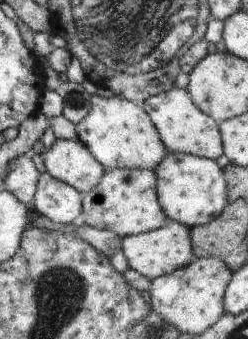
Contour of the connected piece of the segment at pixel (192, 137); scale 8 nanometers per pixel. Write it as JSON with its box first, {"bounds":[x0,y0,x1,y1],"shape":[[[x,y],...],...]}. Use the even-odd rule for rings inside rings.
{"bounds":[141,87,224,160],"shape":[[[173,87],[163,93],[151,96],[144,101],[141,107],[157,128],[167,153],[191,154],[212,160],[216,160],[224,154],[218,122],[203,113],[192,102],[190,95],[184,89]]]}

